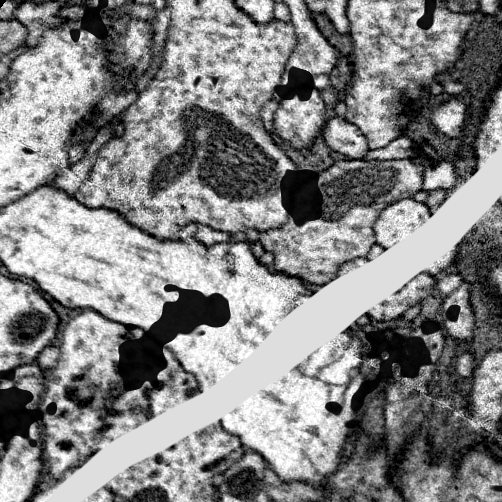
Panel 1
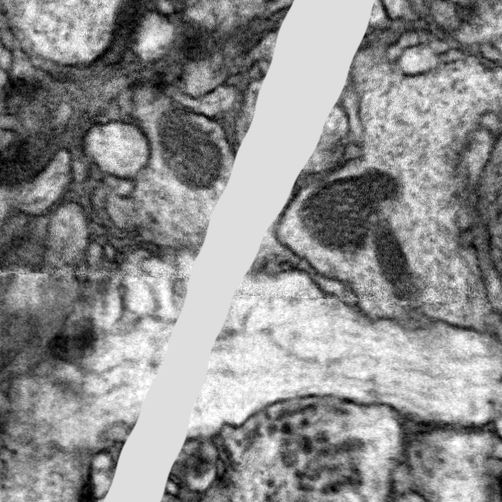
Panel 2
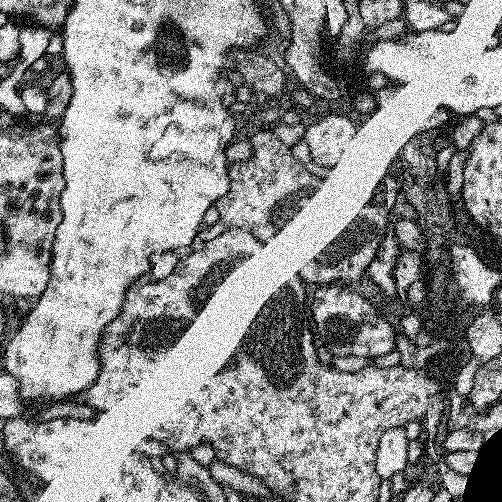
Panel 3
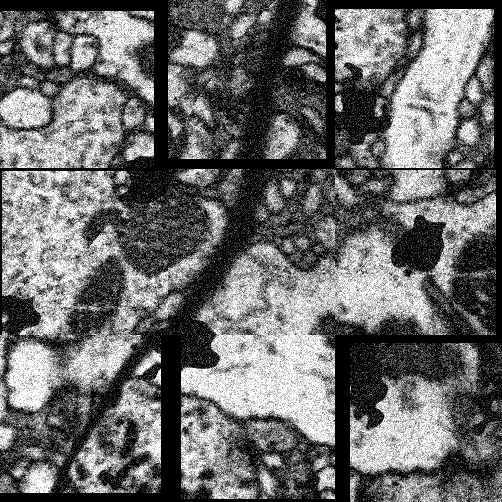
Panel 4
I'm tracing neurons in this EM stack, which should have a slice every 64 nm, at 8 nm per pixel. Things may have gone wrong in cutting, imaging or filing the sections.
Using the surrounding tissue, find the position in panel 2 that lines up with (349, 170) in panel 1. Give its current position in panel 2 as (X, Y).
(206, 129)

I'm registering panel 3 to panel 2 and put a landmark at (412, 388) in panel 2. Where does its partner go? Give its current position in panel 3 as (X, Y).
(57, 314)

